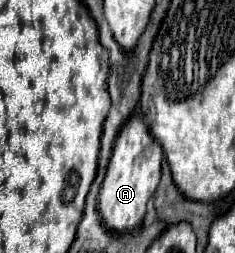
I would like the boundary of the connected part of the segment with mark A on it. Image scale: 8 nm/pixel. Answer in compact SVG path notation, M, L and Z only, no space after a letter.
M138 116L128 120L128 124L124 124L124 128L120 130L120 136L116 138L108 172L98 196L100 220L108 230L124 234L124 232L132 232L142 224L146 216L146 204L156 192L160 182L162 158L164 158L162 148L156 144L146 124Z

